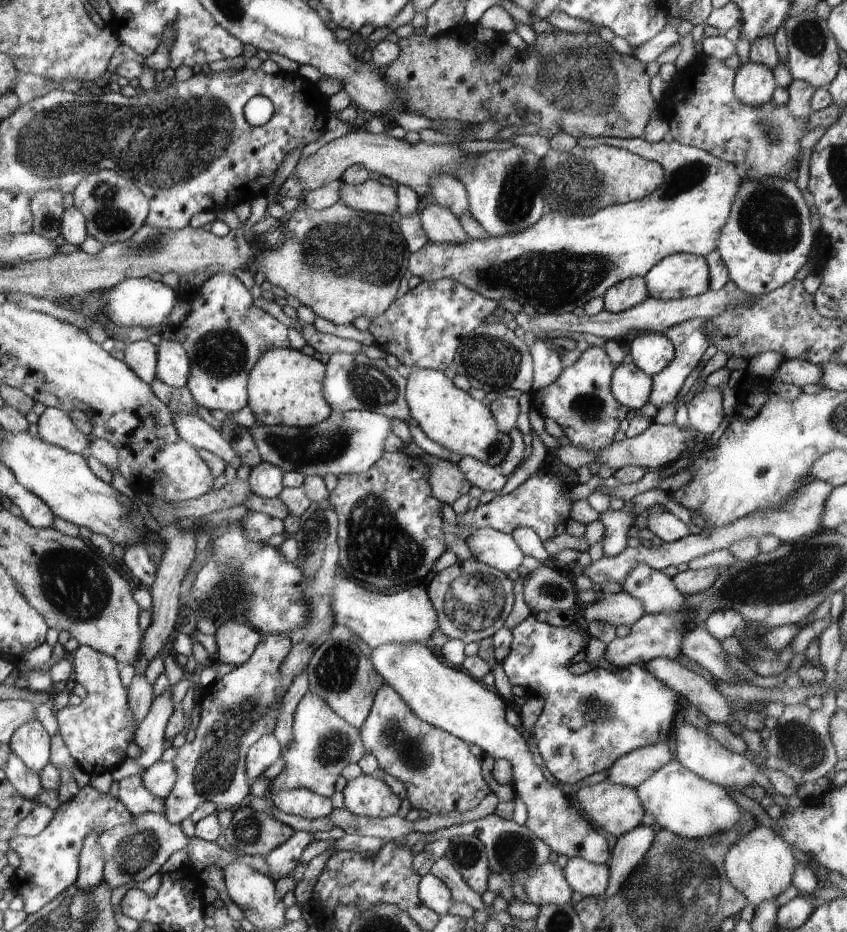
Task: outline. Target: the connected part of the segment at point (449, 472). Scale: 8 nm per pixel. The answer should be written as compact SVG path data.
M439 459L437 464L430 467L429 475L432 492L440 502L452 506L454 502L468 495L471 484L458 464L454 466L448 460Z

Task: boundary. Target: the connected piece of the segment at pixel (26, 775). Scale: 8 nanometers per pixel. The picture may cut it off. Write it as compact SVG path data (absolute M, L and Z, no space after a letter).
M12 753L9 763L6 766L7 775L11 778L12 784L26 796L28 800L34 801L36 806L42 806L44 803L38 802L38 796L44 790L38 774L33 773L25 767L24 760L16 753Z

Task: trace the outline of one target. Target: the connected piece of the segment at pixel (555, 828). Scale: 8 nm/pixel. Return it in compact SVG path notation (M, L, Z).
M389 642L371 649L369 655L385 684L392 685L422 720L478 746L495 761L504 759L511 764L512 787L527 809L525 825L551 848L551 852L564 854L569 859L578 856L597 865L609 862L610 848L606 838L574 810L556 782L550 782L544 776L522 732L504 720L506 702L498 694L484 688L475 677L444 664L424 643L403 645Z

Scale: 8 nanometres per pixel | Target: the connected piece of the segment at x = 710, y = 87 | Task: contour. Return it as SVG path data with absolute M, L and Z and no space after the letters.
M698 55L691 66L682 72L682 76L669 84L667 99L660 108L661 114L669 122L669 132L673 140L681 145L704 149L720 160L732 163L744 179L788 178L797 170L796 162L802 154L800 140L807 133L807 120L813 111L810 96L815 94L816 89L807 82L793 80L787 87L789 98L785 104L778 105L770 99L766 105L751 107L735 95L736 71L726 66L723 60Z

